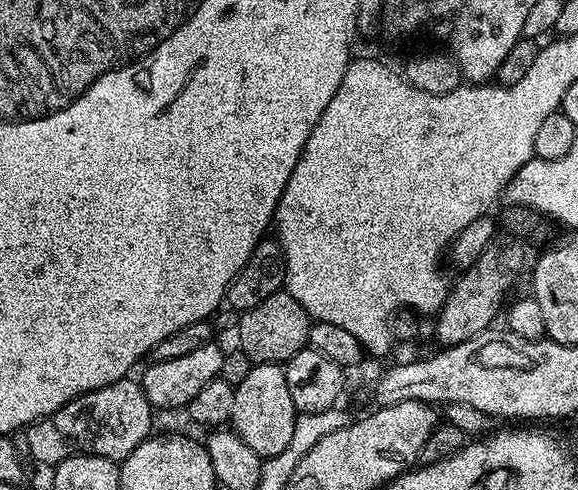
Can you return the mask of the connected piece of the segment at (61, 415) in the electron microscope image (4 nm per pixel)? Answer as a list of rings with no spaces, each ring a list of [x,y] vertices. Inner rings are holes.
[[[126,378],[117,380],[111,386],[103,386],[99,390],[91,390],[79,398],[64,404],[55,414],[47,414],[42,420],[36,420],[24,429],[25,444],[29,447],[29,452],[41,464],[55,466],[72,456],[98,456],[108,460],[118,462],[127,458],[135,446],[139,446],[143,441],[149,439],[153,428],[153,415],[155,409],[146,398],[145,392],[141,389],[140,383],[136,379]]]

